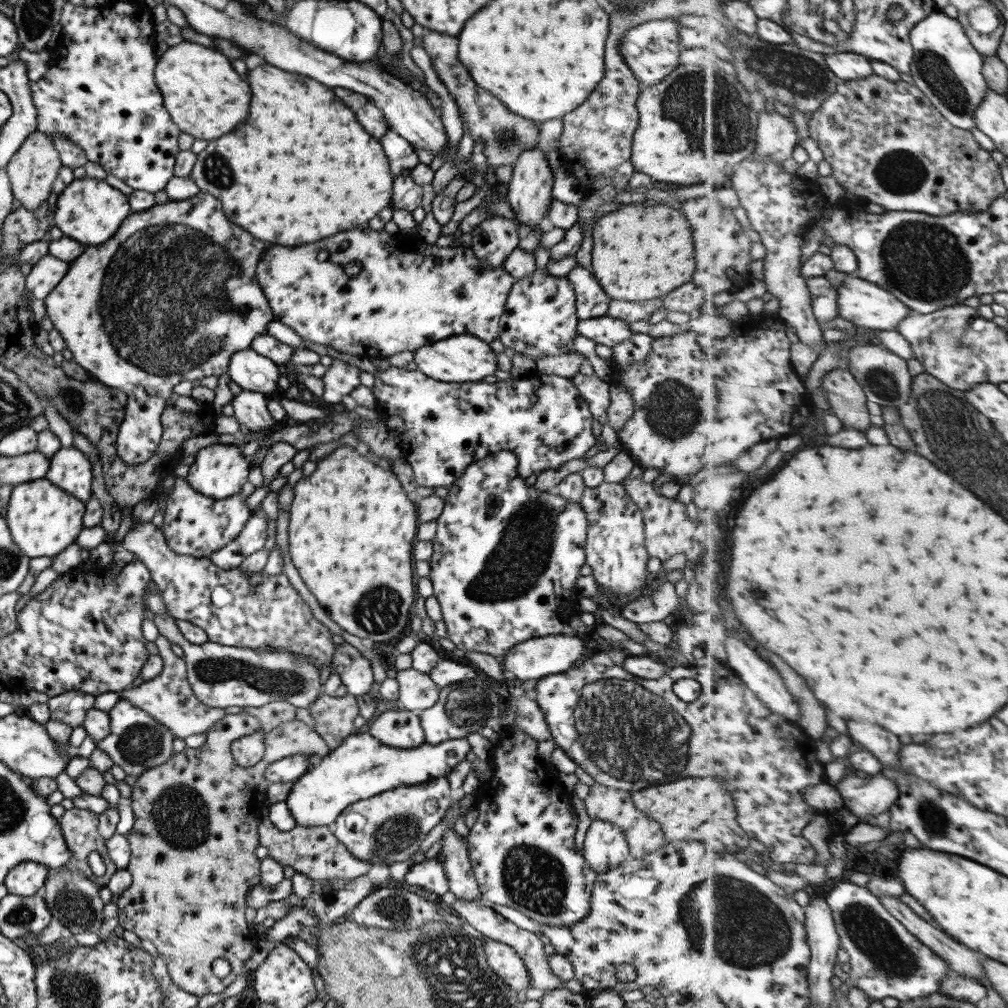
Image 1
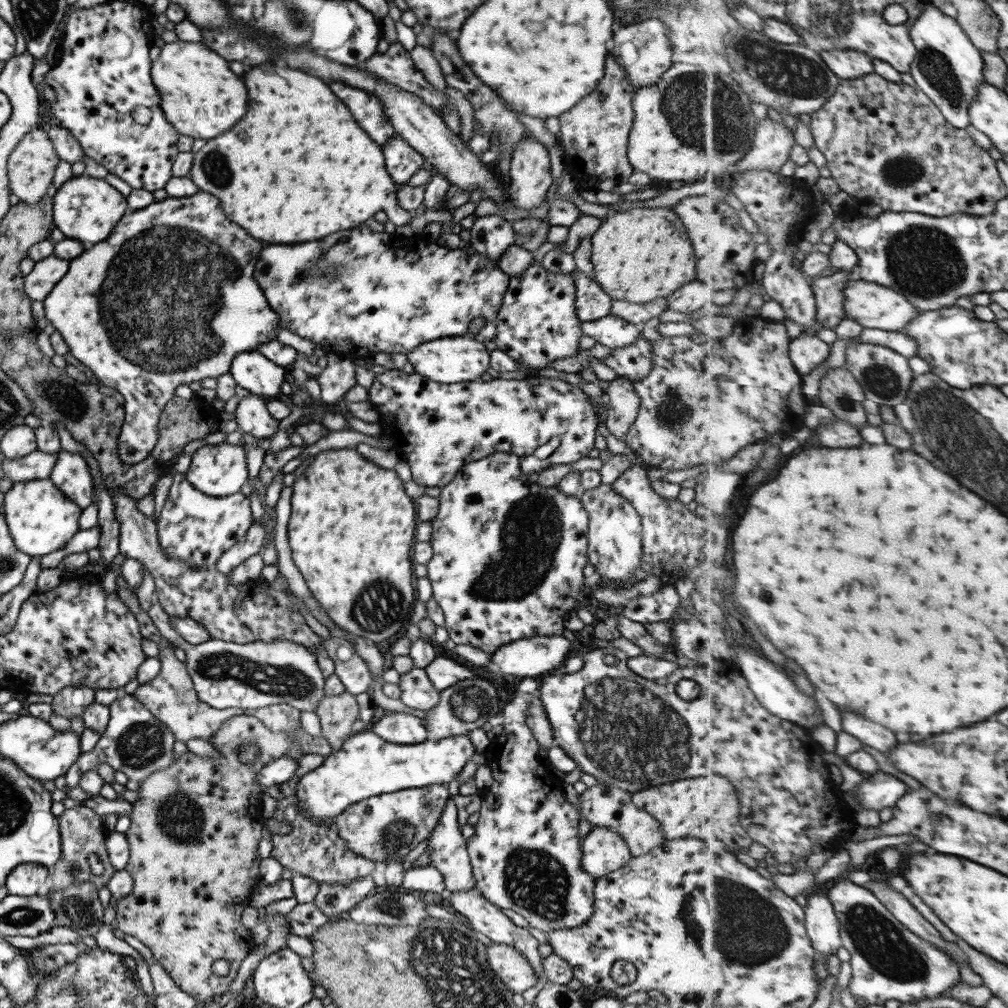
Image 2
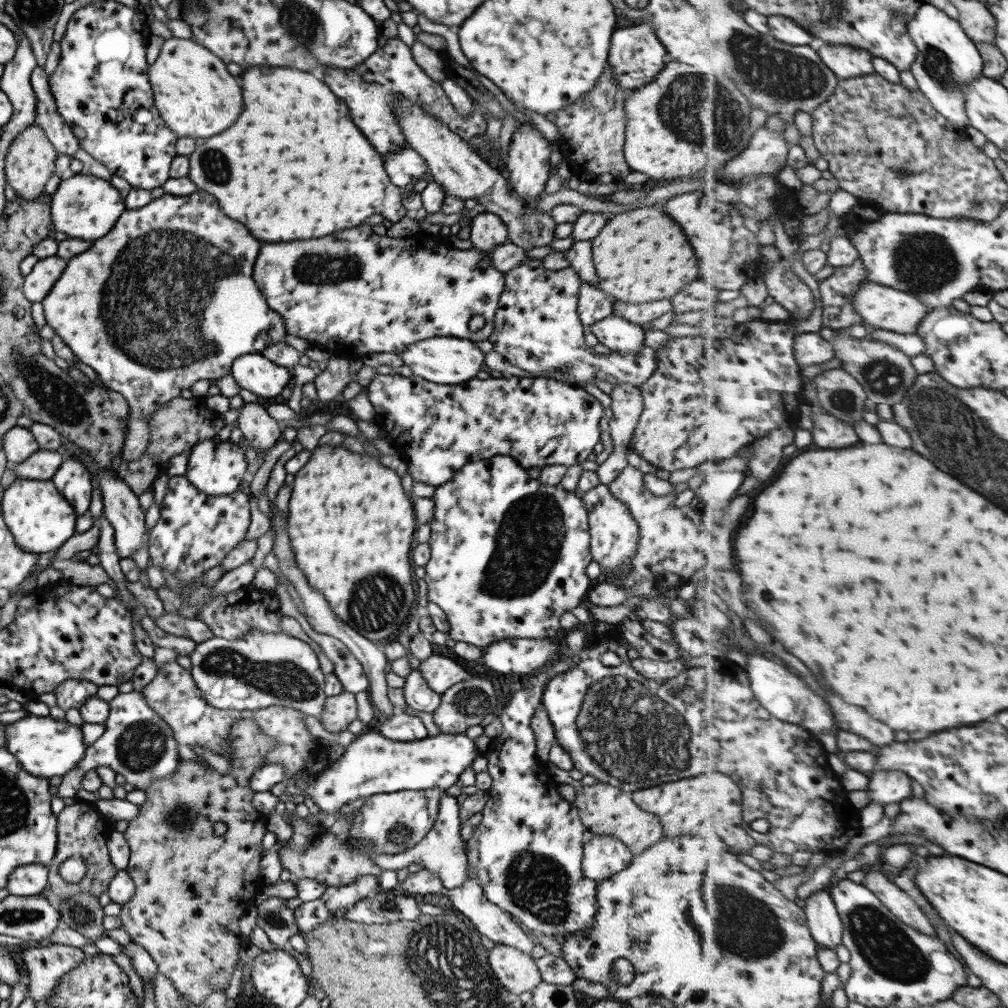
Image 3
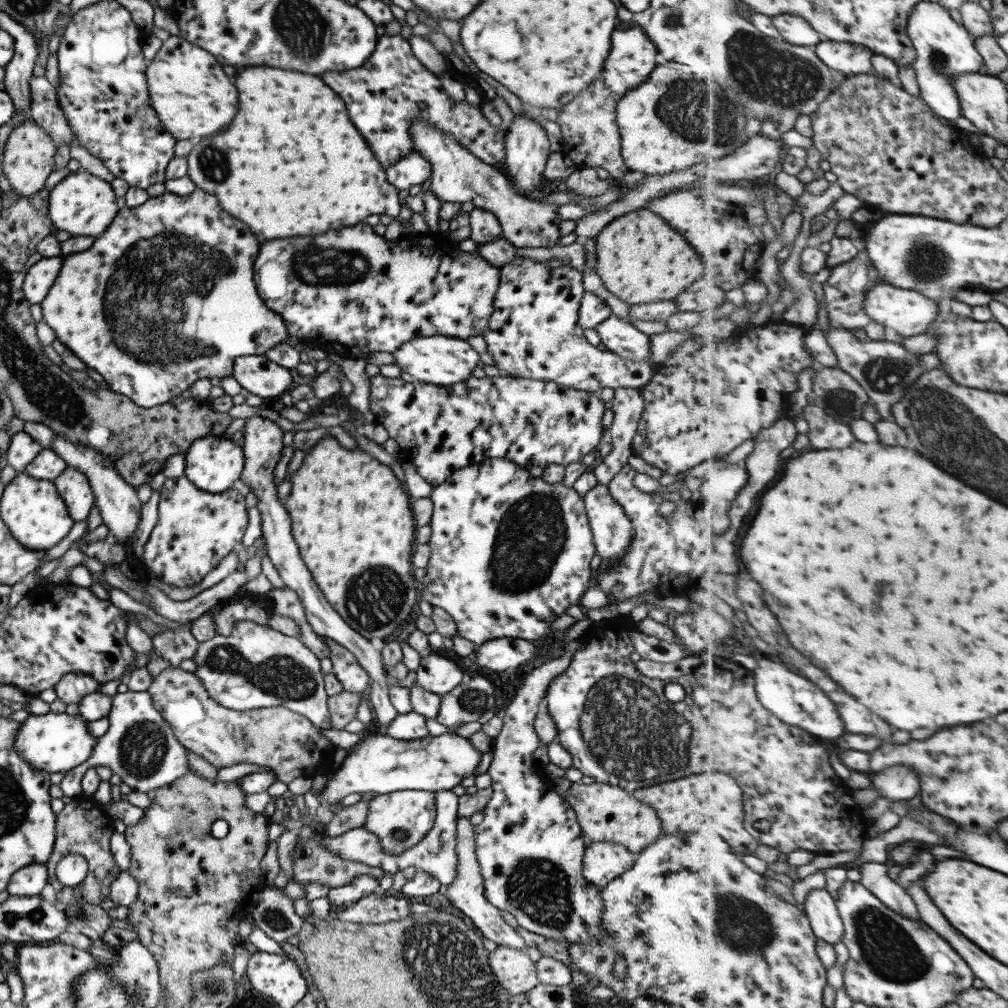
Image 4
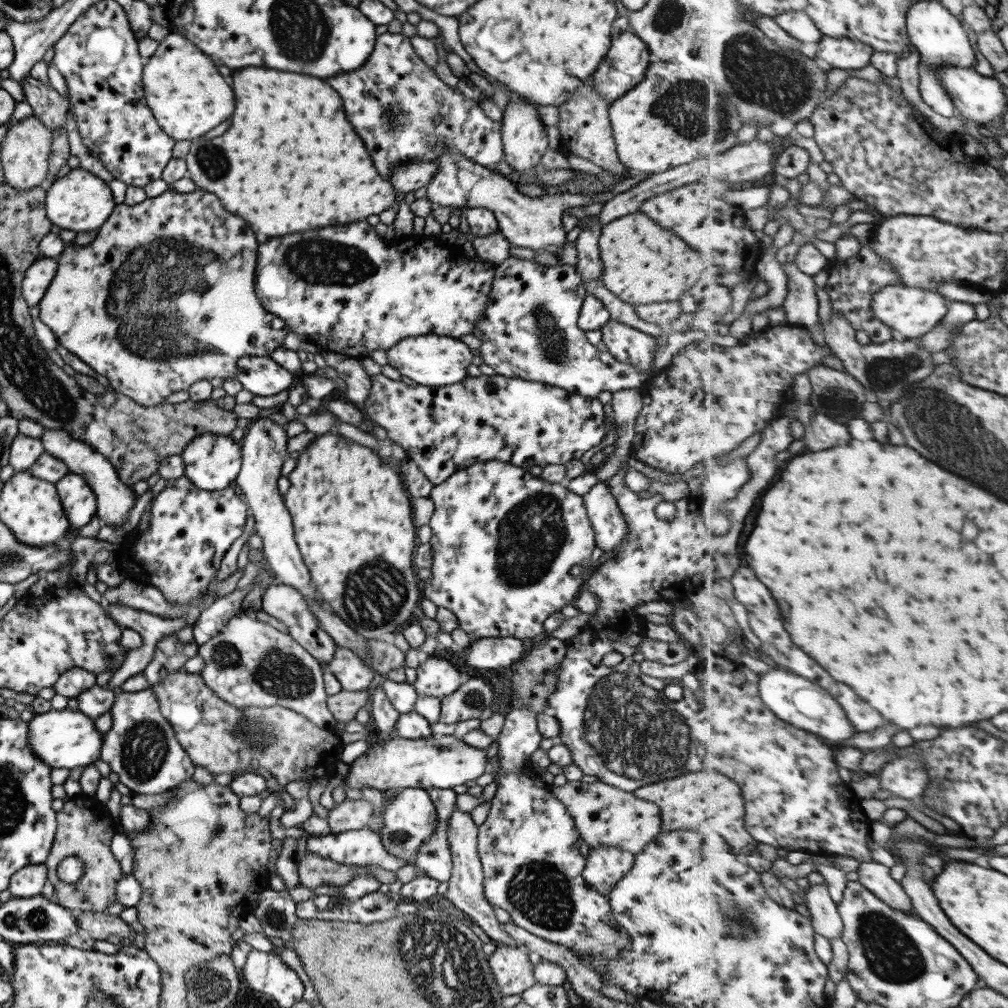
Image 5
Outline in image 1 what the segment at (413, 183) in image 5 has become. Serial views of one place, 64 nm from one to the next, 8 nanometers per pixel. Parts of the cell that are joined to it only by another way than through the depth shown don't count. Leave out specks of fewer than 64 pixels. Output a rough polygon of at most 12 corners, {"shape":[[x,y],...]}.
{"shape":[[388,130],[379,140],[389,174],[407,176],[416,149]]}

